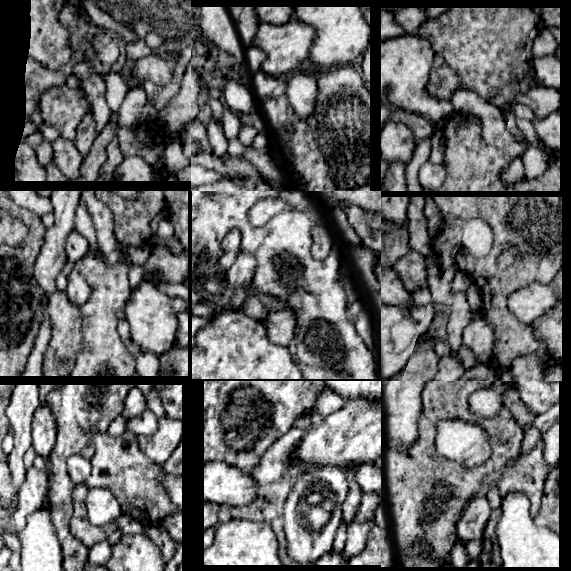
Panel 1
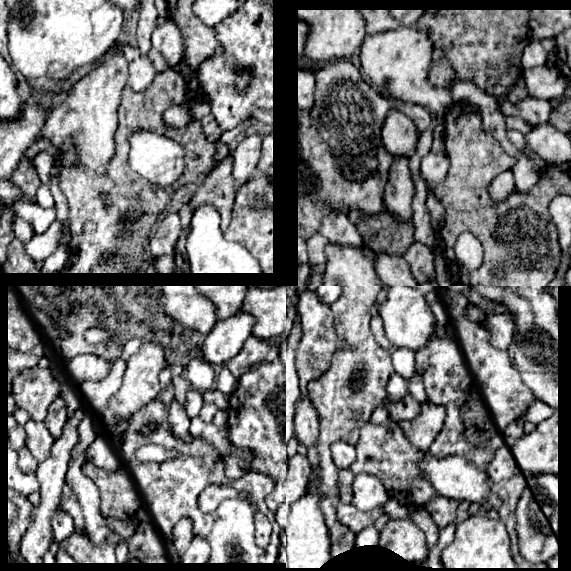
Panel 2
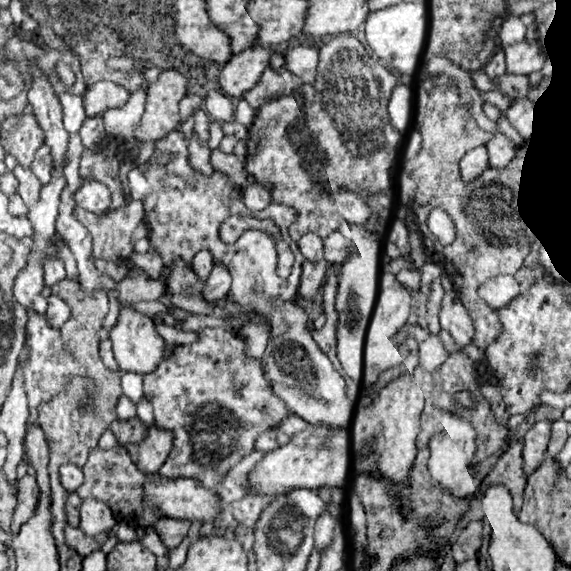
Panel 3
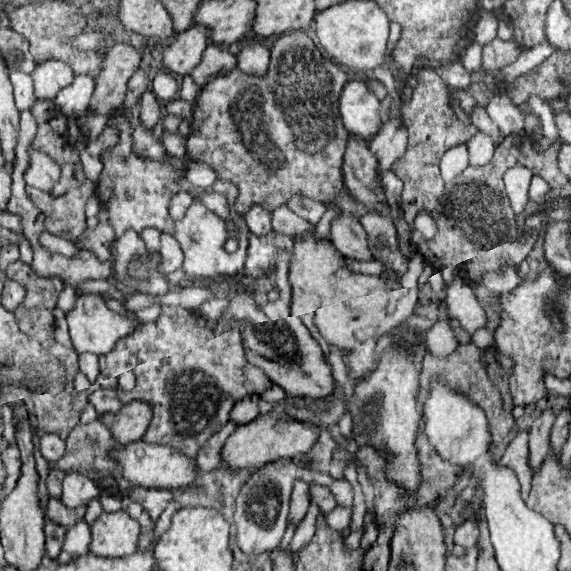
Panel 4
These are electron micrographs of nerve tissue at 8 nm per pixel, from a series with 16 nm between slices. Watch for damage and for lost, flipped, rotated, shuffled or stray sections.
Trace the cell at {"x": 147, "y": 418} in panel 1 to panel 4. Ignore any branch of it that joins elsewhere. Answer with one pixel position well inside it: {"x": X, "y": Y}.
{"x": 106, "y": 401}

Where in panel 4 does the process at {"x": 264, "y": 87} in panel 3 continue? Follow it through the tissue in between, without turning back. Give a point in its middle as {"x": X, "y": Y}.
{"x": 217, "y": 60}

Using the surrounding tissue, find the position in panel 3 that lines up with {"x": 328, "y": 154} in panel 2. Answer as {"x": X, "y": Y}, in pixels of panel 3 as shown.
{"x": 334, "y": 129}

